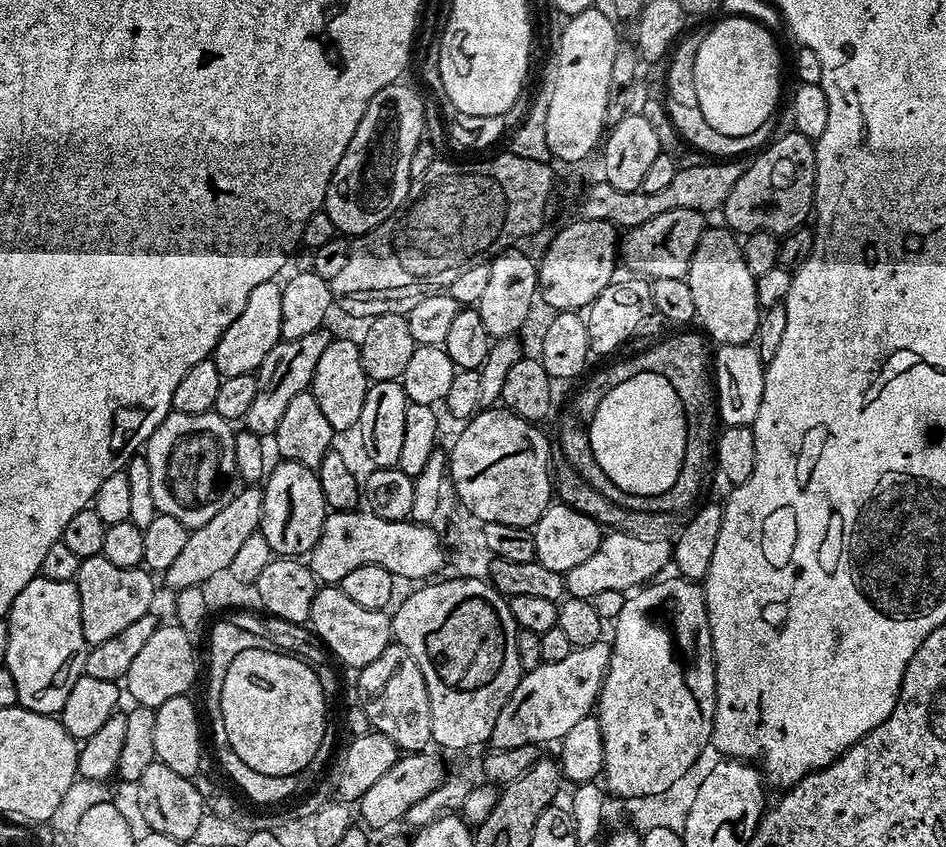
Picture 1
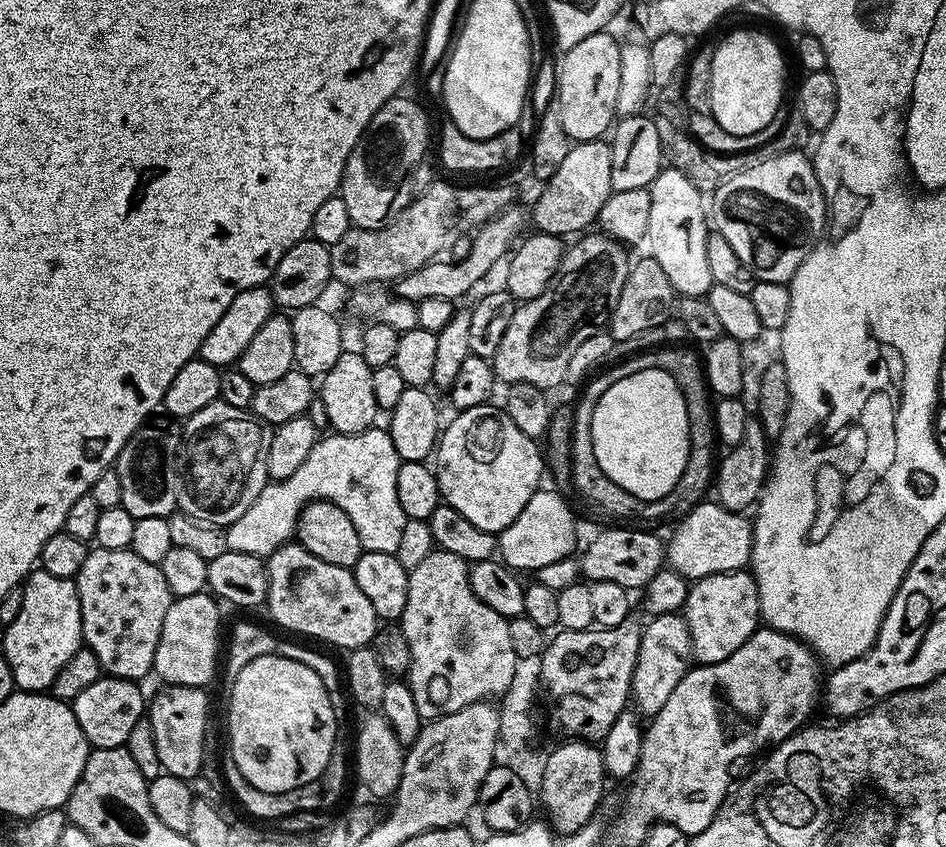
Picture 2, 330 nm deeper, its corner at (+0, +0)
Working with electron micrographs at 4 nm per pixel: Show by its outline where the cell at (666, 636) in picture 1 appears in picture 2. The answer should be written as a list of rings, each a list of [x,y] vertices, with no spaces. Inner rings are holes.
[[[741,570],[710,574],[695,581],[688,589],[682,615],[690,630],[692,654],[697,665],[722,662],[761,627],[760,595],[751,571]]]

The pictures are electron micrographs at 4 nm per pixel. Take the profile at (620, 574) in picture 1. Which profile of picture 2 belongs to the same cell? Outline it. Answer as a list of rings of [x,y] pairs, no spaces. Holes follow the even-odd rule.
[[[703,500],[683,515],[683,520],[668,538],[666,560],[669,567],[689,581],[710,574],[741,571],[752,554],[752,523],[743,513],[726,511],[717,501]]]

